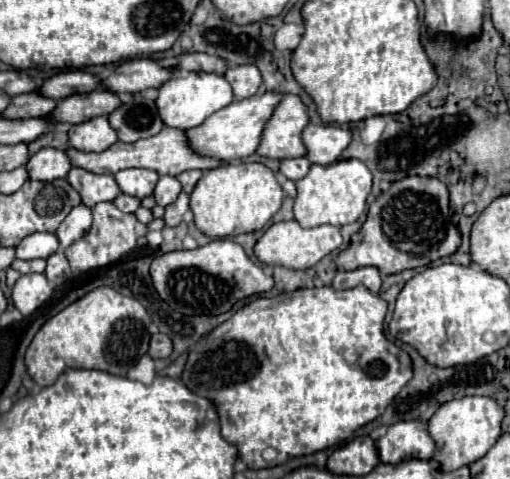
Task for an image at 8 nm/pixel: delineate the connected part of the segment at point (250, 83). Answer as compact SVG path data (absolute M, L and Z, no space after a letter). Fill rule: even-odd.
M253 64L227 68L227 74L223 74L223 76L231 84L233 94L235 94L235 100L243 100L243 98L253 96L259 90L259 86L261 86L259 70Z

